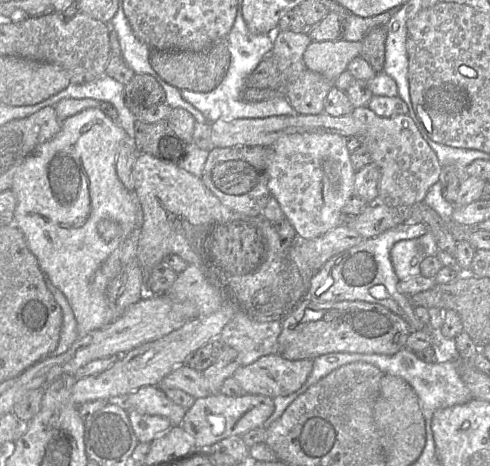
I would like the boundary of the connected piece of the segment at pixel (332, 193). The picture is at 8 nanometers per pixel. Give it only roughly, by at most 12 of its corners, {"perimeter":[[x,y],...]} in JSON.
{"perimeter":[[346,137],[270,148],[268,188],[297,234],[344,224],[356,173]]}

